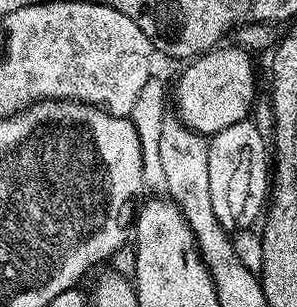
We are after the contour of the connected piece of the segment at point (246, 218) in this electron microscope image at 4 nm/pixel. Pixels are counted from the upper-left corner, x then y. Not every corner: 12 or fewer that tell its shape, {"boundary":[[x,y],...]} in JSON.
{"boundary":[[251,120],[210,139],[213,213],[254,227],[269,198],[268,141]]}

